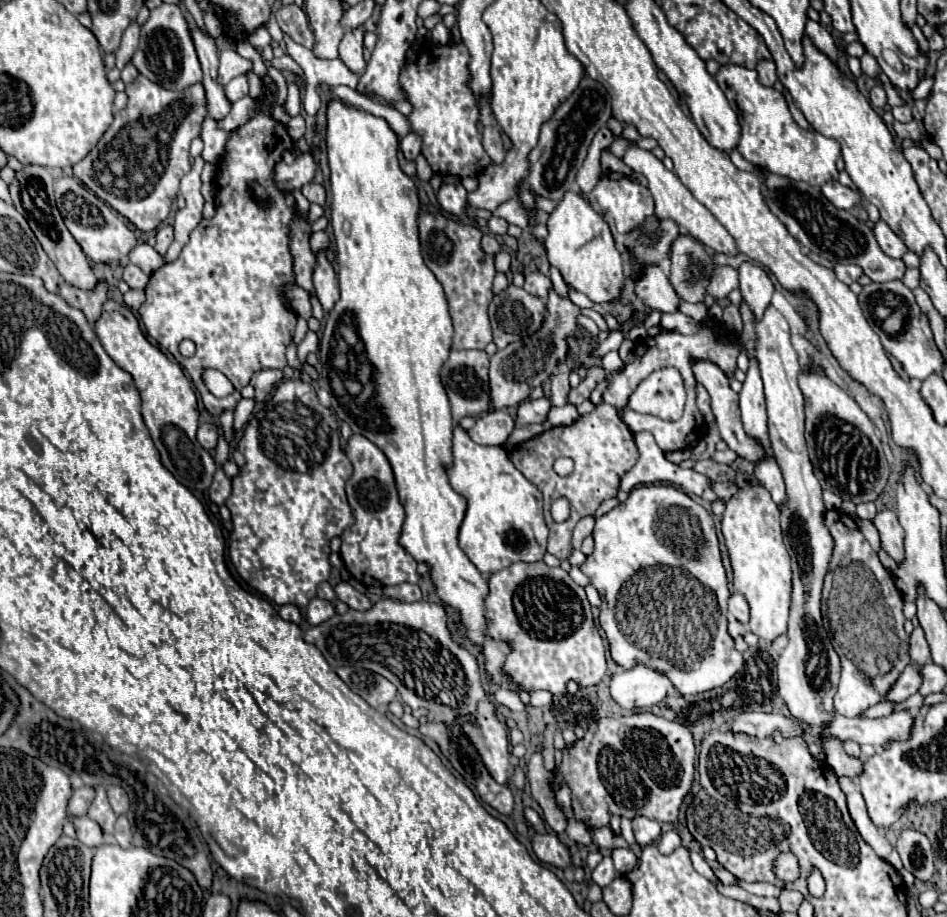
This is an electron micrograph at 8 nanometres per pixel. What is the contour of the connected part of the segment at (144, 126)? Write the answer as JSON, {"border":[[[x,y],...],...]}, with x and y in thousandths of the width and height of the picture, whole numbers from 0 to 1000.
{"border":[[[146,82],[139,91],[133,93],[133,101],[135,115],[120,123],[120,134],[108,147],[101,162],[78,180],[78,191],[108,219],[112,219],[118,228],[133,237],[146,252],[156,254],[167,250],[171,241],[177,237],[186,210],[190,206],[190,195],[203,184],[199,165],[201,156],[213,145],[213,132],[220,128],[220,115],[213,91],[205,91],[196,97],[182,99],[154,86],[152,82]]]}

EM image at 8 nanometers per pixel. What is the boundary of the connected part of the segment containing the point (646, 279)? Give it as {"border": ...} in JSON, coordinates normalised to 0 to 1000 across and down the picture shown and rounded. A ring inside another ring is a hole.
{"border":[[[697,291],[682,293],[672,306],[672,322],[686,335],[699,341],[710,341],[716,335],[716,322]]]}

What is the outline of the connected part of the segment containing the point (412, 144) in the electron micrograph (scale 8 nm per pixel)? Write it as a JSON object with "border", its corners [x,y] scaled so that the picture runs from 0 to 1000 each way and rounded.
{"border":[[[431,145],[429,149],[422,152],[422,162],[429,176],[439,176],[439,171],[444,169],[444,158],[446,158],[446,152],[439,145]]]}

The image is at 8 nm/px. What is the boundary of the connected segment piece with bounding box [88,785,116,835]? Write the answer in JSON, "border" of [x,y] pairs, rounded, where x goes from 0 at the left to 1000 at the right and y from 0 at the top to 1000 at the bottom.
{"border":[[[103,856],[101,858],[101,869],[95,878],[95,884],[93,884],[93,891],[99,893],[108,906],[112,911],[116,911],[120,906],[120,897],[122,897],[122,889],[114,876],[114,869],[112,869],[112,858],[110,856]]]}

